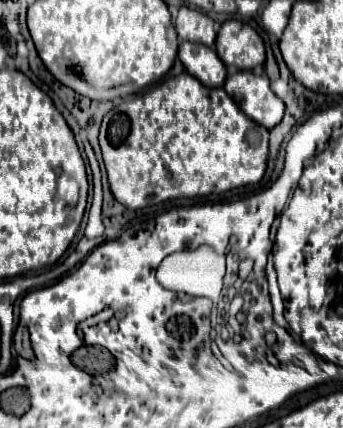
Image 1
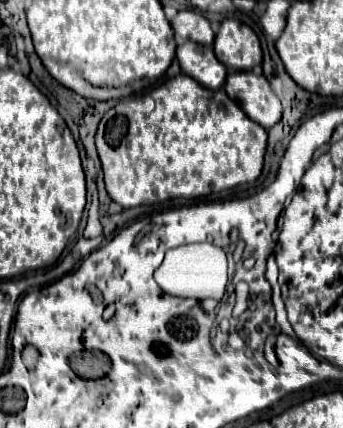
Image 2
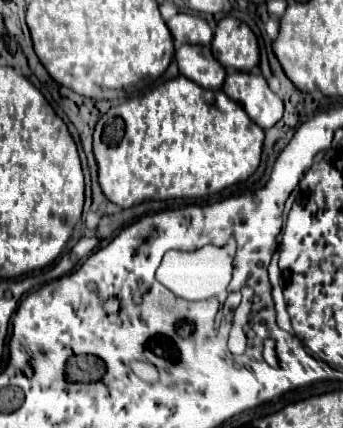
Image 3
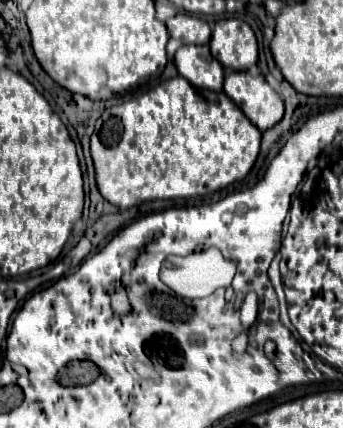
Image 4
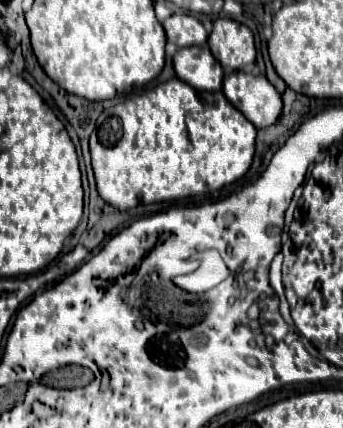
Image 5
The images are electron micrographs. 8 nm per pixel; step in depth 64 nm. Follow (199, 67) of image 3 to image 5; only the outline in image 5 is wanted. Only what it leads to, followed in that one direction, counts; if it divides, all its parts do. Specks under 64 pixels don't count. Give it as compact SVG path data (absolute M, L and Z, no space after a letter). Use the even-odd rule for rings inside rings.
M208 46L180 48L174 56L174 70L180 80L200 92L222 90L222 68L210 54Z

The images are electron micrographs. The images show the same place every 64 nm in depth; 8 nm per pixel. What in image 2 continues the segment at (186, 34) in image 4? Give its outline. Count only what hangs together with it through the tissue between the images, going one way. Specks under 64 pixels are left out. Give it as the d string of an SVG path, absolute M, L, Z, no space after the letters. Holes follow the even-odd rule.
M180 10L170 20L170 24L174 28L177 45L183 44L186 40L196 42L196 44L204 44L204 46L210 46L214 42L214 32L212 32L208 20L194 10Z

